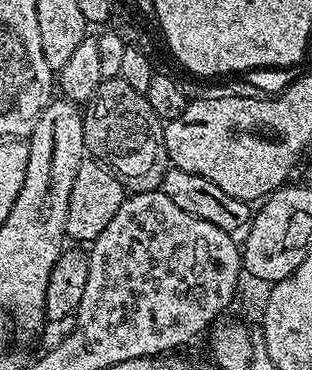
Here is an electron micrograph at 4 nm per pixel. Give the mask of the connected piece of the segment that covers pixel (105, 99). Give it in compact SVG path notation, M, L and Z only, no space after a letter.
M103 78L85 105L82 125L87 153L106 165L123 189L131 193L161 189L166 169L171 167L164 142L166 129L143 93L132 90L120 78Z

